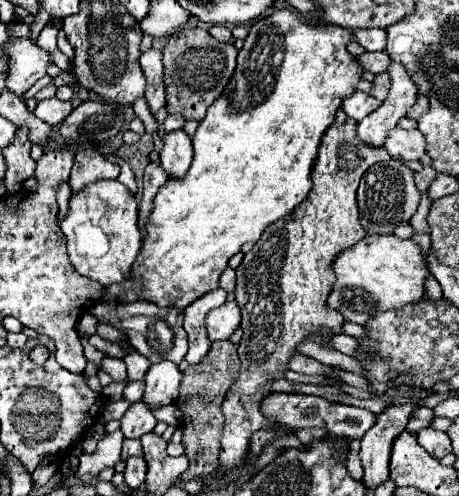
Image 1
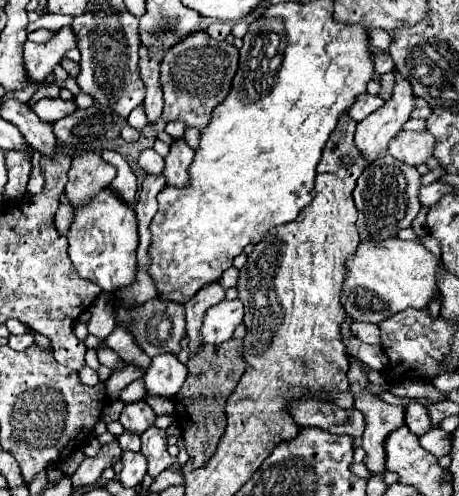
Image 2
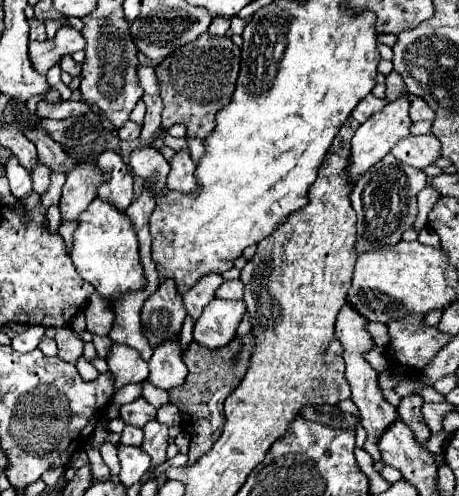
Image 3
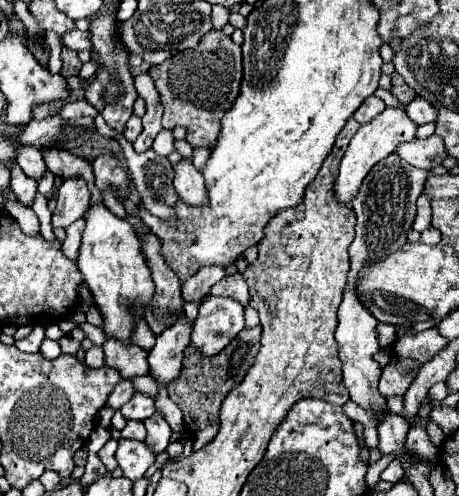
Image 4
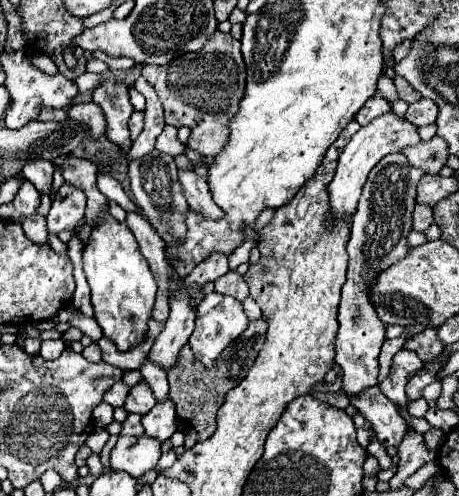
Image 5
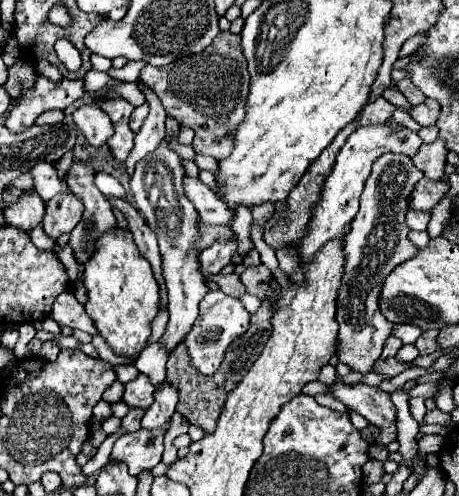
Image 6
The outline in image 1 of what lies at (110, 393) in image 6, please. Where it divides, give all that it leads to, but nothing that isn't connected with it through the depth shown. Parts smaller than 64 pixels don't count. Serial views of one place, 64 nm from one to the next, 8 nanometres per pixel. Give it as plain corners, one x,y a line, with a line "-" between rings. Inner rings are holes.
138,380
138,382
126,382
126,388
124,388
124,398
128,402
140,402
140,396
144,394
144,380

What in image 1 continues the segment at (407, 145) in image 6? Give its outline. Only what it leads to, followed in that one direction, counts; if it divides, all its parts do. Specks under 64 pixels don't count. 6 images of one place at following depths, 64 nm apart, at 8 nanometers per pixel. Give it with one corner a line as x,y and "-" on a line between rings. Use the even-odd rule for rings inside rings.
390,62
386,70
392,78
392,86
388,92
388,98
382,102
378,110
374,110
370,116
366,116
358,124
358,136
362,142
372,146
382,146
384,136
396,128
398,120
408,114
412,104
416,102
418,88
412,84
412,78
408,76
406,68
400,62

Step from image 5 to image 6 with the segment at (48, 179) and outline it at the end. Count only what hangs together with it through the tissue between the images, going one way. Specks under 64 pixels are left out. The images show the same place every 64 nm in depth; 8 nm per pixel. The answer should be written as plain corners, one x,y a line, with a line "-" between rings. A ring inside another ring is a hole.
38,162
36,166
30,168
30,174
34,178
34,188
40,194
40,198
44,202
48,202
52,196
68,190
68,186
64,184
64,180
58,180
56,176
56,168
48,162

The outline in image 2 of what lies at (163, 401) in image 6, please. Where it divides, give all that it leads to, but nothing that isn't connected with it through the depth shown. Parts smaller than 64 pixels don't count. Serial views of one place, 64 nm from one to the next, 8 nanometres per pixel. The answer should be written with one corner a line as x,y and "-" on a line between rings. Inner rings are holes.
152,426
148,428
148,432
144,432
142,436
142,454
148,460
148,474
156,480
160,472
170,470
174,464
184,466
188,462
188,458
172,458
166,452
166,432

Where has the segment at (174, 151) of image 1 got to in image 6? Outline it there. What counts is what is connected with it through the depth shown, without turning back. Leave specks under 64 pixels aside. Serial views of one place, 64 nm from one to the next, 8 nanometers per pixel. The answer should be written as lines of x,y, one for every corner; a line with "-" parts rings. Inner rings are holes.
186,176
184,190
188,200
194,204
200,220
204,224
228,224
232,220
232,210
226,208
226,204
218,198
216,192
212,192
206,184
200,182
200,178

